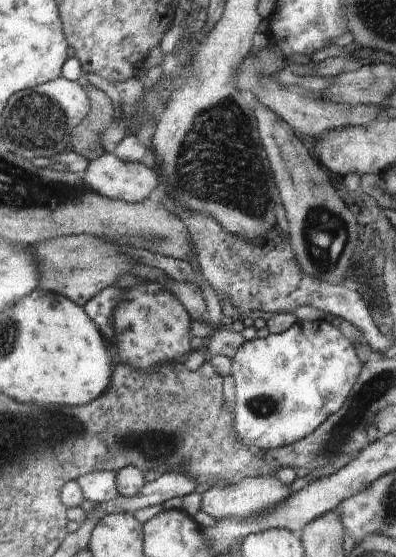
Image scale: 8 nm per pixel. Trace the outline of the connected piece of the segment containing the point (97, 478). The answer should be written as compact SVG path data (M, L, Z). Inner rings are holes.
M94 471L77 478L76 482L81 488L84 499L101 503L119 496L116 486L116 472Z

